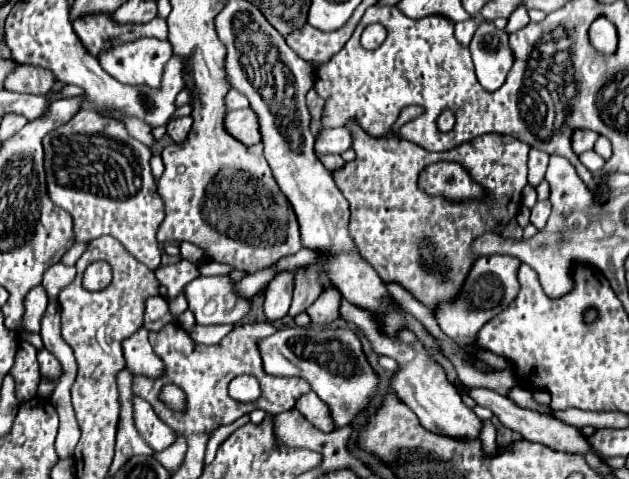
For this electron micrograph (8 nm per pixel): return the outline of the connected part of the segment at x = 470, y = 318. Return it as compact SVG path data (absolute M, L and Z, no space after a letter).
M489 255L489 257L479 257L469 273L467 279L473 281L471 293L465 293L457 303L441 303L435 311L435 319L445 335L449 335L455 343L459 343L461 349L471 353L475 347L475 335L479 333L479 327L483 323L491 321L495 315L505 311L509 303L515 299L519 293L519 281L517 281L517 271L519 271L521 261L511 255Z

